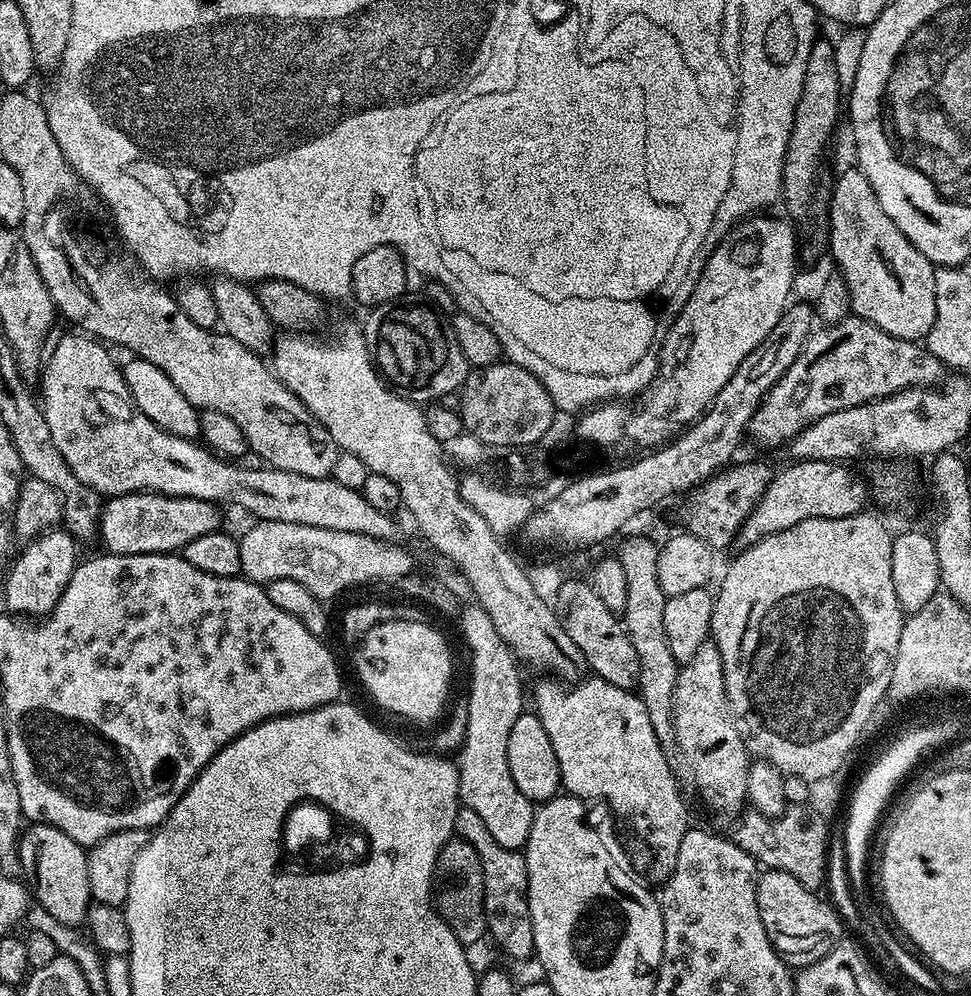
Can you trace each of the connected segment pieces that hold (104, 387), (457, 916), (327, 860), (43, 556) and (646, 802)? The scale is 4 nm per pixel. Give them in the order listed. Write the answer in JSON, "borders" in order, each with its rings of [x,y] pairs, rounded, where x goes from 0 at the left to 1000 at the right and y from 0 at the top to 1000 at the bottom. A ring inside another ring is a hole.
{"borders":[[[[90,336],[66,337],[58,346],[53,346],[43,369],[45,398],[43,409],[47,428],[51,428],[51,440],[60,448],[68,468],[89,488],[102,494],[104,499],[129,498],[131,494],[161,494],[164,498],[191,498],[216,502],[223,508],[244,506],[252,510],[265,523],[285,522],[286,524],[307,525],[311,528],[332,529],[337,532],[363,533],[380,537],[381,540],[407,543],[408,526],[403,517],[381,508],[370,490],[352,488],[352,484],[337,478],[315,480],[311,476],[299,476],[299,472],[286,472],[275,468],[254,470],[251,464],[223,458],[209,445],[202,442],[183,440],[154,424],[138,404],[128,383],[125,366],[115,362],[104,342]]],[[[467,841],[457,846],[445,874],[445,902],[449,916],[465,931],[475,948],[485,950],[499,943],[503,927],[498,921],[496,864],[484,845]]],[[[305,799],[305,803],[292,811],[292,816],[301,816],[305,809],[321,809],[321,805],[336,815],[340,833],[332,843],[323,843],[311,851],[297,851],[295,829],[284,831],[284,880],[343,880],[344,873],[363,876],[363,871],[379,871],[379,867],[383,867],[383,859],[387,859],[387,843],[383,843],[379,827],[371,827],[371,823],[354,819],[350,811],[342,811],[342,807],[338,807],[338,803],[330,803],[330,799]]],[[[55,532],[45,534],[24,549],[21,559],[13,564],[4,582],[4,602],[8,605],[6,610],[9,615],[26,620],[44,620],[56,612],[76,576],[80,565],[80,546],[69,532]]],[[[556,681],[552,687],[552,692],[547,692],[546,703],[550,708],[550,714],[558,729],[562,729],[562,737],[566,737],[566,745],[571,745],[571,757],[575,757],[575,773],[577,774],[577,786],[580,794],[586,799],[596,799],[598,803],[606,805],[610,803],[623,803],[627,807],[629,814],[644,815],[655,823],[655,828],[661,832],[661,837],[666,837],[671,843],[676,843],[678,849],[678,865],[676,872],[681,882],[687,882],[694,878],[694,869],[698,865],[698,849],[702,849],[702,841],[709,836],[711,824],[709,824],[709,811],[704,808],[704,803],[700,800],[700,791],[696,788],[696,779],[692,776],[692,771],[688,768],[686,752],[680,748],[678,741],[674,737],[674,729],[669,729],[669,717],[665,717],[665,709],[659,704],[658,698],[654,694],[628,689],[628,685],[617,681],[602,681],[590,686],[588,690],[584,686],[573,681]]]]}

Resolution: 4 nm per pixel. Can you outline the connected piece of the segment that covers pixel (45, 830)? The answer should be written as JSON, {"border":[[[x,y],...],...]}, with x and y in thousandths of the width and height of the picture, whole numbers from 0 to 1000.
{"border":[[[34,826],[29,830],[24,832],[19,844],[19,864],[21,863],[22,869],[25,870],[26,878],[24,877],[24,879],[27,881],[28,887],[35,890],[36,907],[46,911],[48,917],[58,922],[60,926],[81,933],[90,925],[91,913],[97,907],[93,898],[93,873],[88,848],[76,845],[76,841],[72,841],[70,837],[66,837],[64,833],[58,832],[51,827]]]}

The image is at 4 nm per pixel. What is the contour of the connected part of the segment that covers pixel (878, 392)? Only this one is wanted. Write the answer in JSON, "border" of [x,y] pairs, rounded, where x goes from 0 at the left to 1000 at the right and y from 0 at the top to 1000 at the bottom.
{"border":[[[874,315],[862,325],[851,325],[832,334],[832,342],[826,347],[822,359],[805,376],[799,387],[791,393],[789,400],[781,408],[777,420],[770,425],[769,437],[779,446],[787,450],[799,450],[811,447],[826,432],[830,432],[842,420],[888,408],[897,402],[906,402],[910,398],[920,398],[934,390],[959,390],[973,381],[972,364],[951,345],[941,341],[930,341],[912,335],[904,327],[889,321],[887,317]]]}

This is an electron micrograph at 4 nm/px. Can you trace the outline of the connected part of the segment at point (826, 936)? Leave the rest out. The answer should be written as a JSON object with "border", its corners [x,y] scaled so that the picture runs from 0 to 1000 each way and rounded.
{"border":[[[792,871],[779,882],[781,918],[785,918],[785,930],[808,968],[823,974],[846,964],[867,943],[867,925],[857,908],[837,893],[826,890],[822,882],[809,878],[809,873]]]}

